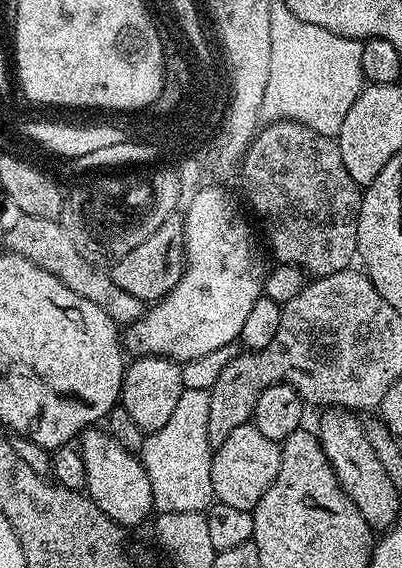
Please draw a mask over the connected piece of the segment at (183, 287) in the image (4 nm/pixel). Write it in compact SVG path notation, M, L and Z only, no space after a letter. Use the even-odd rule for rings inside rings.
M215 182L215 184L213 184L213 185L212 185L212 186L210 186L210 188L209 188L209 189L204 189L204 188L202 188L202 187L201 187L201 186L200 186L200 187L198 187L198 188L196 188L196 190L195 190L195 191L194 191L194 192L192 192L192 193L191 193L191 196L190 196L190 199L192 199L192 201L190 201L190 202L189 202L189 204L188 204L188 209L186 209L186 210L184 210L184 209L183 209L183 212L182 212L182 215L183 215L183 218L184 218L184 254L185 254L185 257L186 257L186 267L185 267L185 270L184 270L184 273L183 273L183 274L182 274L182 278L181 278L181 279L180 279L180 281L179 281L179 282L178 282L178 286L174 286L174 290L170 290L170 291L169 291L169 292L168 292L168 294L167 294L167 296L165 296L165 297L164 297L164 299L163 299L163 300L161 300L161 301L159 301L159 302L156 302L156 303L153 303L153 304L152 304L152 305L151 305L151 307L149 307L149 308L148 308L148 309L147 309L147 311L145 311L145 314L144 314L144 316L143 316L143 317L142 317L142 318L138 318L138 319L137 319L137 320L136 320L136 321L135 321L135 322L133 322L133 323L132 323L132 324L130 324L130 325L127 325L127 328L126 328L126 331L125 331L125 332L124 332L124 333L123 333L123 336L122 336L122 343L123 343L123 345L124 345L124 347L125 347L125 349L127 349L127 351L128 351L128 352L129 352L129 353L132 353L132 352L136 352L136 353L132 353L132 354L135 354L135 355L136 355L136 356L137 356L137 357L142 357L142 356L167 356L167 357L168 357L168 359L169 359L169 360L175 360L175 361L177 361L177 362L185 362L185 361L184 361L184 360L200 360L200 359L202 359L202 358L203 358L203 356L208 356L208 355L210 355L210 354L211 354L211 352L216 352L216 351L218 351L218 350L219 350L219 348L224 348L224 347L226 347L226 346L227 346L227 344L232 344L232 343L233 343L233 344L234 344L234 345L235 345L235 344L236 344L236 343L237 343L237 341L239 341L239 339L240 339L240 331L241 331L241 330L242 330L242 325L243 325L243 324L245 324L245 322L246 322L246 317L247 317L247 316L249 316L249 314L250 314L250 310L251 310L251 308L252 308L252 307L254 307L254 302L258 302L258 298L259 298L259 297L260 297L260 296L263 296L263 295L264 295L264 279L265 279L265 278L266 278L266 277L268 277L268 274L269 274L269 271L270 271L270 263L269 263L269 264L268 264L268 260L269 260L269 257L268 257L268 256L267 256L267 255L266 255L266 252L265 252L265 249L264 249L264 248L263 248L263 247L262 247L262 244L261 244L261 248L262 248L262 249L260 249L260 244L259 244L259 242L258 242L258 241L256 241L256 232L255 232L255 230L254 230L254 229L252 229L252 228L251 228L251 226L250 226L250 225L248 225L248 220L247 220L247 218L246 218L246 217L244 217L244 216L243 216L243 214L242 214L242 213L240 213L240 208L239 208L239 206L238 206L238 205L236 205L236 204L235 204L235 202L234 202L234 201L232 201L232 196L231 196L231 194L230 194L230 193L228 193L228 192L227 192L227 190L226 190L226 189L224 189L224 188L221 188L221 185L220 185L220 184L219 184L219 183L216 183L216 182Z

